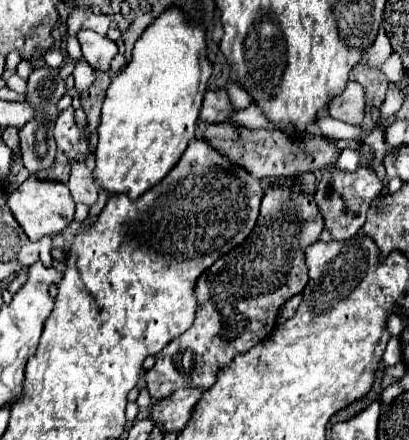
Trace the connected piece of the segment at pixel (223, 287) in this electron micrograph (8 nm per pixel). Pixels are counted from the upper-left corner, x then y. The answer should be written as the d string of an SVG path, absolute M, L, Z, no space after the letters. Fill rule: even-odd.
M296 187L266 189L254 231L242 245L234 247L228 255L222 255L198 277L194 287L198 301L194 325L170 341L156 355L156 365L148 369L146 383L154 403L166 399L180 387L212 387L224 365L274 331L278 309L308 283L304 251L318 241L322 229L324 219L314 199L306 197Z

